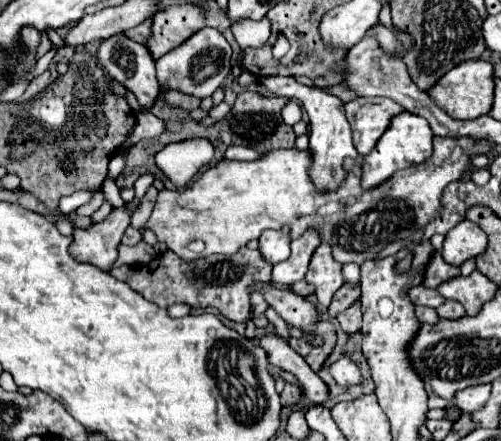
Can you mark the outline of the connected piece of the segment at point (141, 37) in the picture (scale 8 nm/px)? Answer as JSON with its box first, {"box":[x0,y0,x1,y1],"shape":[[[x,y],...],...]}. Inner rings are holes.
{"box":[126,20,152,44],"shape":[[[146,20],[146,22],[138,24],[136,28],[130,28],[130,30],[126,32],[126,38],[134,40],[134,42],[140,42],[140,44],[146,44],[148,34],[150,34],[150,28],[152,28],[152,20]]]}

